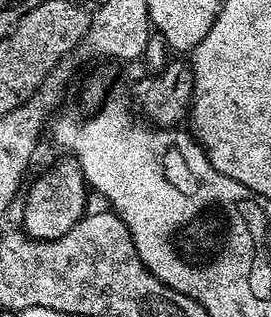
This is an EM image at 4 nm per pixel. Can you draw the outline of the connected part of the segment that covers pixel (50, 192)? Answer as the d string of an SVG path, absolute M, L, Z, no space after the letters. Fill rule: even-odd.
M63 157L60 163L55 163L44 175L39 175L31 183L25 201L23 203L24 234L30 239L56 239L73 225L77 225L87 210L89 188L87 179L83 176L83 170L79 164L70 157Z

